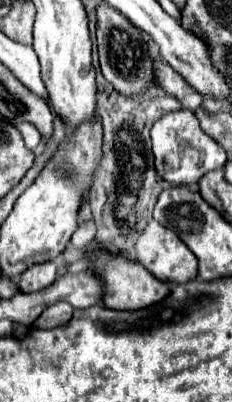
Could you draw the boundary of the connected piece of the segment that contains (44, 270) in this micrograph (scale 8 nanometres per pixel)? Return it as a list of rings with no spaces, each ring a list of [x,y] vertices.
[[[45,262],[45,264],[37,264],[31,266],[29,270],[25,270],[21,274],[21,282],[19,282],[19,290],[29,294],[29,292],[37,292],[41,288],[47,288],[49,284],[53,284],[57,278],[57,268],[53,262]]]

